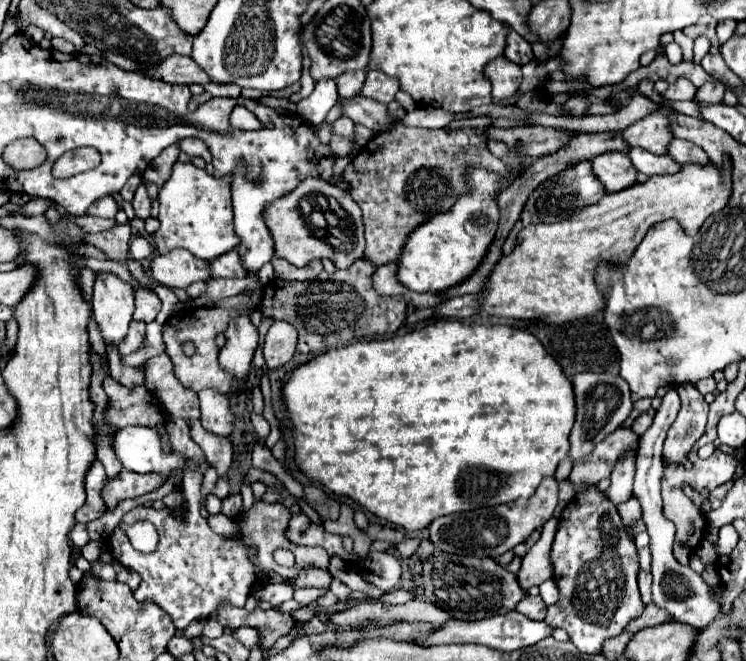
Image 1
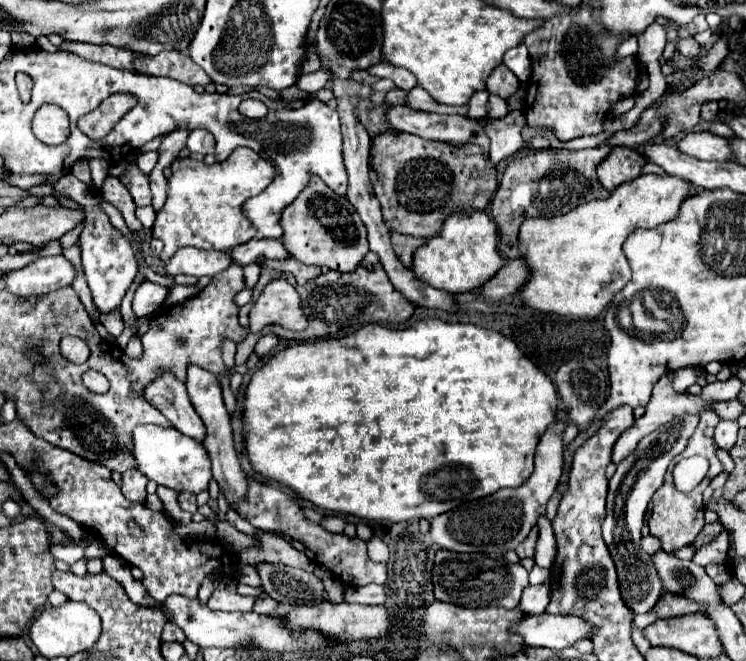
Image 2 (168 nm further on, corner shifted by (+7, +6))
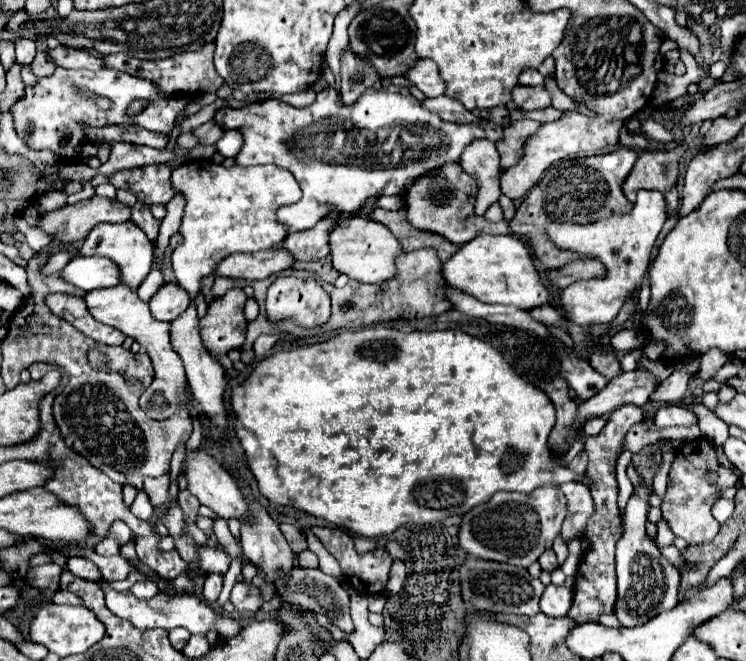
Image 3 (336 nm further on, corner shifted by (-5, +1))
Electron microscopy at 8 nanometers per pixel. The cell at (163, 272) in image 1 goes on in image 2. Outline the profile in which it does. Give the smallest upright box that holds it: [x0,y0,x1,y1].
[164,248,232,276]

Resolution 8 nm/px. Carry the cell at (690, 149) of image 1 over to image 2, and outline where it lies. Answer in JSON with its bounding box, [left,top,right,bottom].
[676,132,730,162]

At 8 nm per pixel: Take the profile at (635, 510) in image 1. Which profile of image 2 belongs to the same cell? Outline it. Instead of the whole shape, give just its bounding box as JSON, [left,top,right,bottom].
[602,414,700,614]

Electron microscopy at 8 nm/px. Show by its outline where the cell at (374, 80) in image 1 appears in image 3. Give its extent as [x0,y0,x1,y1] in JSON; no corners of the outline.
[406,59,444,97]

